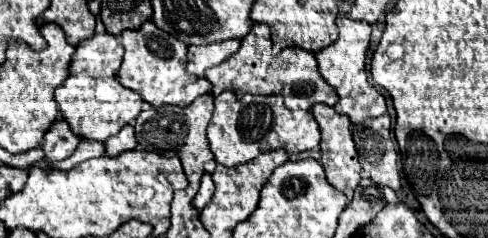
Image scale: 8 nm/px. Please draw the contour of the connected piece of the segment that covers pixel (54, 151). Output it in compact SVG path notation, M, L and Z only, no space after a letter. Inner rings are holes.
M57 120L57 122L53 122L51 130L45 134L41 148L45 152L45 160L57 162L57 160L69 158L75 152L77 144L79 144L79 138L75 138L75 134L71 134L71 128L67 126L67 122Z

